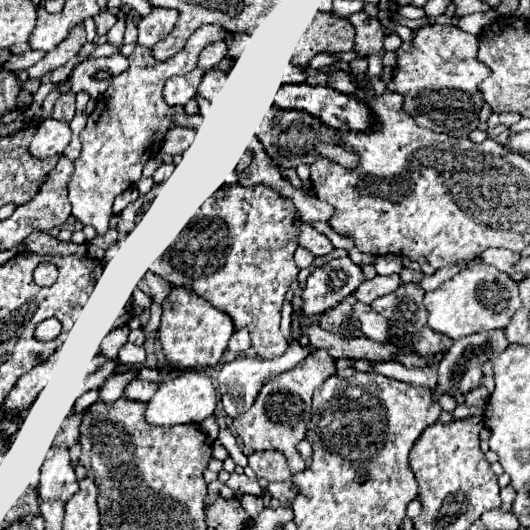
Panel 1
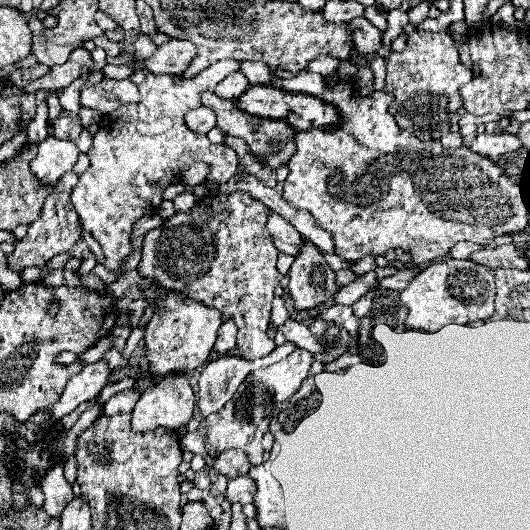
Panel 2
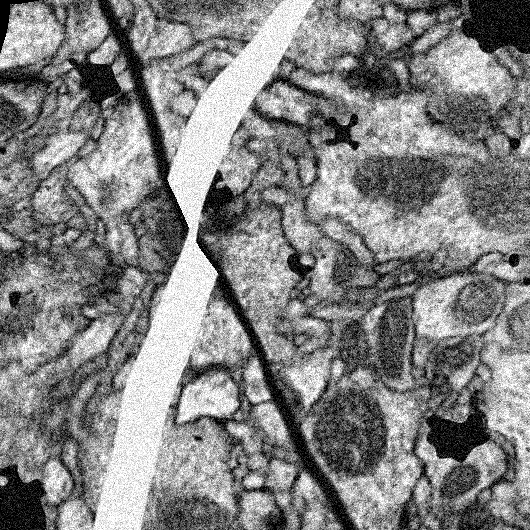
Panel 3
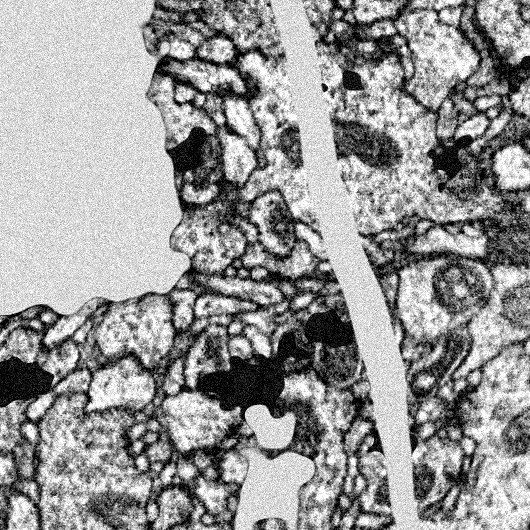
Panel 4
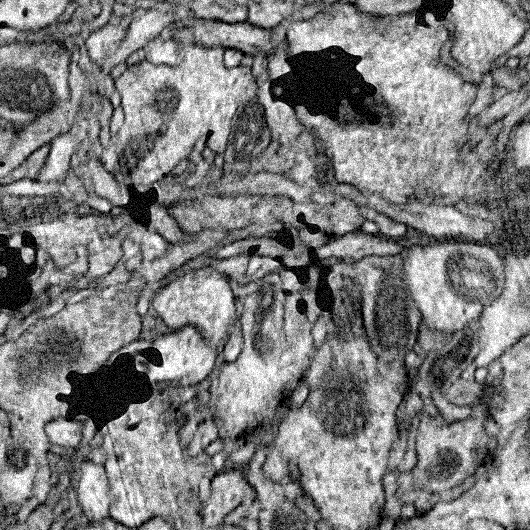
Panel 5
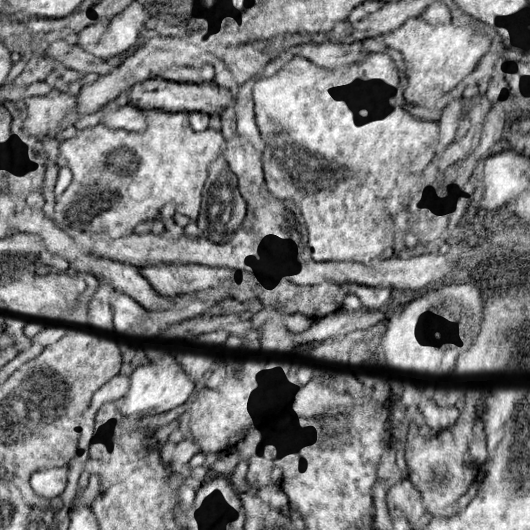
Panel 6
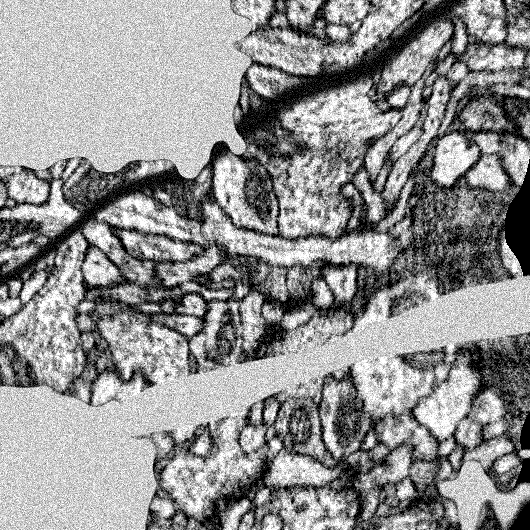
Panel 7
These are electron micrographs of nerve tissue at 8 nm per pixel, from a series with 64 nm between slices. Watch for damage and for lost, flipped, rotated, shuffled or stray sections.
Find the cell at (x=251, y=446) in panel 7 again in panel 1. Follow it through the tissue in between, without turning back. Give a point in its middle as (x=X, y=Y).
(x=237, y=250)

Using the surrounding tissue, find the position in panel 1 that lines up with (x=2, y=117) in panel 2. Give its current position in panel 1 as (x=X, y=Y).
(x=0, y=99)

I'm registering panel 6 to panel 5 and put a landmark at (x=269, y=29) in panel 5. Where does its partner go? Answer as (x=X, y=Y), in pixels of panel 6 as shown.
(x=235, y=89)

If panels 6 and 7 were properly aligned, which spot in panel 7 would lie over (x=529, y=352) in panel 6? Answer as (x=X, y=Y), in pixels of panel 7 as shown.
(x=512, y=380)

